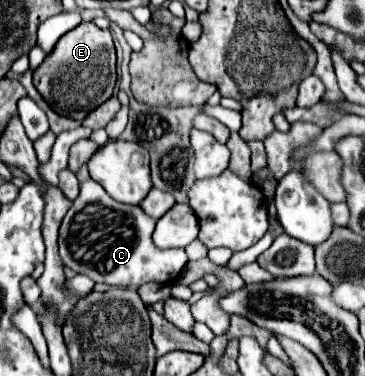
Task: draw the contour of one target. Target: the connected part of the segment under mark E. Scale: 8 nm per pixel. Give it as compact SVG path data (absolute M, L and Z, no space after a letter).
M81 22L73 32L65 34L51 56L33 72L33 84L45 102L59 114L71 120L83 120L93 108L103 104L115 88L115 46L109 30L97 28L93 22Z

